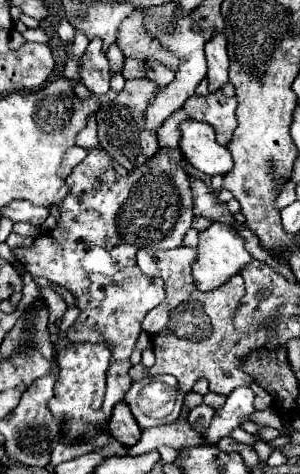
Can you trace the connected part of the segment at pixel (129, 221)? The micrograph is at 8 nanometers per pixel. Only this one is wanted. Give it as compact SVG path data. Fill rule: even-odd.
M97 148L89 150L87 158L85 158L81 164L77 164L75 170L73 170L73 174L65 180L65 182L69 184L69 196L61 202L61 216L59 216L57 228L51 230L51 232L47 232L47 234L43 234L43 236L37 236L31 246L27 246L27 248L23 246L23 248L17 250L17 258L25 264L25 268L31 272L31 276L45 276L45 278L49 278L51 282L57 282L59 286L67 288L67 290L75 296L75 302L77 302L77 308L79 308L79 318L77 318L77 320L73 322L73 326L67 330L67 338L69 338L71 342L105 342L105 344L109 346L109 350L111 350L113 356L111 356L111 366L109 366L109 370L107 370L107 392L105 392L105 402L103 402L103 412L105 412L105 414L111 414L111 412L113 412L113 406L115 406L117 402L121 402L123 396L125 396L125 392L131 388L131 384L129 384L129 374L127 374L129 368L131 368L129 356L131 356L131 352L135 350L135 342L137 342L137 338L139 338L139 334L141 334L141 320L145 318L145 314L147 314L151 308L155 308L157 304L161 304L163 298L165 298L165 282L163 282L161 278L143 276L143 272L139 270L137 258L135 258L135 256L137 256L137 250L139 250L141 246L157 250L169 250L181 247L183 236L187 234L187 230L191 228L191 222L193 222L193 194L191 194L191 186L189 186L189 174L185 172L183 166L185 166L185 160L183 160L183 154L181 154L179 150L165 150L165 148L161 148L151 162L147 162L147 164L141 166L141 168L137 168L135 172L129 172L127 176L119 176L119 174L113 170L111 158L109 158L109 154L107 154L105 150L97 150Z

